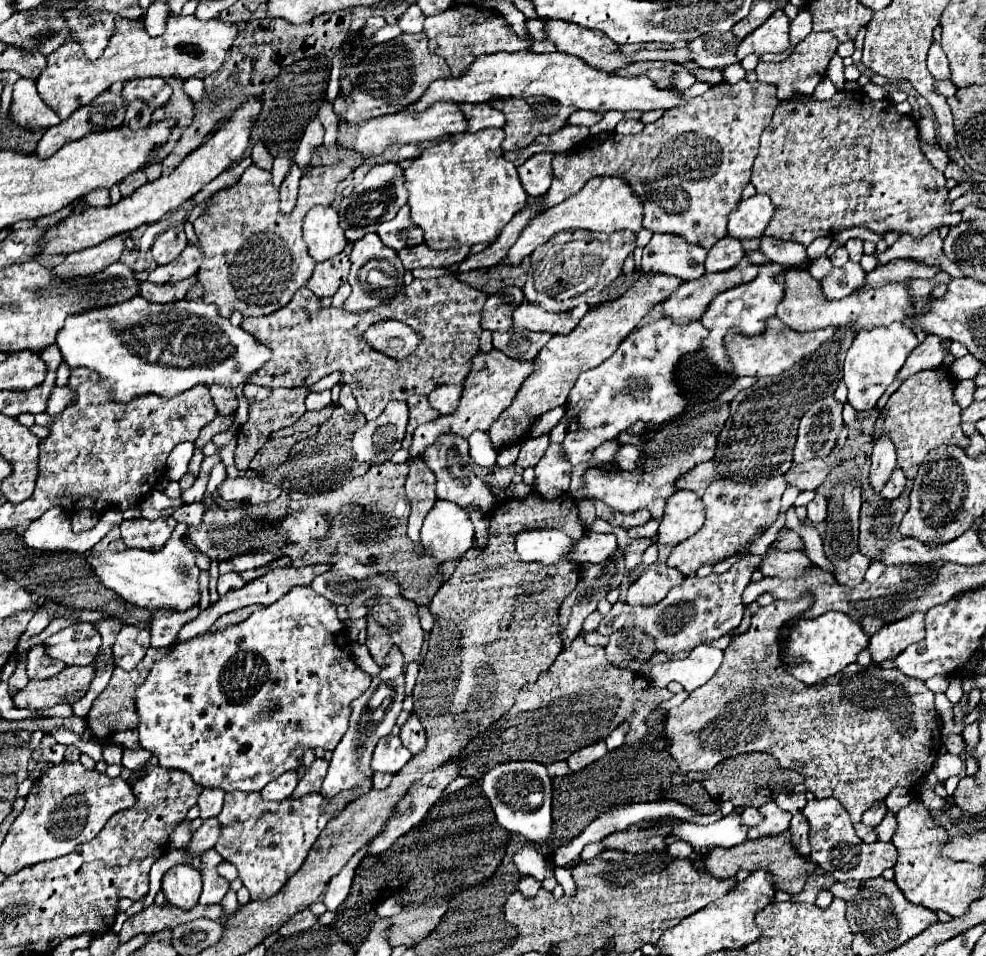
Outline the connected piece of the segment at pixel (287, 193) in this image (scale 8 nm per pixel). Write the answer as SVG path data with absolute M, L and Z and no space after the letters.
M292 162L286 178L280 184L280 210L288 214L288 210L292 210L292 206L296 204L296 194L298 194L298 180L302 176L302 170L298 168L296 162Z

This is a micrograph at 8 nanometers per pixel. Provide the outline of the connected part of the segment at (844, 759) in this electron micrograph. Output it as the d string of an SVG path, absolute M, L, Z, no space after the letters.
M804 594L800 596L798 600L774 600L770 606L764 606L764 608L758 608L758 612L752 616L752 622L750 622L750 628L748 632L736 636L728 648L726 648L726 654L724 654L724 662L720 666L720 670L712 676L712 680L708 680L704 686L696 688L694 692L690 692L690 696L678 706L678 708L672 708L670 712L666 712L666 718L664 718L664 736L668 740L668 752L672 754L672 758L678 762L680 770L682 772L690 772L690 770L710 770L714 768L718 762L726 760L728 756L738 756L738 754L744 754L744 752L768 752L772 754L782 768L790 768L790 770L796 770L798 774L804 776L804 786L808 792L812 792L816 798L838 798L840 804L848 810L850 814L850 820L852 822L860 822L862 814L878 800L884 800L892 788L912 788L926 772L930 772L932 768L932 762L936 760L938 756L938 748L940 748L940 734L938 734L938 714L936 714L936 708L934 708L934 692L926 688L924 680L918 680L918 678L910 678L910 676L904 676L900 674L898 670L884 670L876 664L870 664L870 666L860 666L860 664L850 664L846 666L838 676L834 674L832 678L816 684L816 686L804 686L800 682L796 682L796 678L792 678L792 674L786 672L784 664L782 664L782 658L780 658L780 640L778 640L778 634L780 634L780 628L790 622L792 618L798 618L802 616L808 608L812 606L812 594Z

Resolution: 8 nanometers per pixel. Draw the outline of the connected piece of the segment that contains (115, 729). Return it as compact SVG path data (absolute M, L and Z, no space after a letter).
M172 646L168 648L148 648L146 656L140 660L140 664L126 672L122 668L114 668L112 672L112 678L106 686L106 690L92 702L92 708L86 716L86 722L88 722L88 728L92 731L92 736L104 744L118 744L122 748L136 748L138 746L138 710L136 710L136 702L134 702L134 694L136 694L136 688L148 678L150 674L150 668L156 660L168 656L172 652Z

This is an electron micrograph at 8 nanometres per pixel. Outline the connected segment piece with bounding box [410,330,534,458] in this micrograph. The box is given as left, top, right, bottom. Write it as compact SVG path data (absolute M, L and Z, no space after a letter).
M483 330L480 338L481 352L474 358L472 372L468 374L468 380L464 382L464 392L462 392L462 398L460 398L460 406L456 408L456 412L444 414L436 422L422 424L422 426L416 428L414 442L412 442L412 448L410 448L410 458L420 458L420 454L424 454L424 448L428 444L432 444L436 440L436 436L440 436L442 432L460 434L460 436L470 436L474 430L488 432L492 422L496 422L496 418L504 412L504 408L508 408L512 404L520 386L524 384L528 374L534 370L534 362L532 360L520 362L520 360L514 360L514 358L492 349L492 332Z

